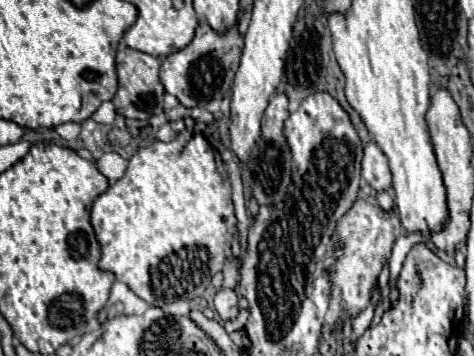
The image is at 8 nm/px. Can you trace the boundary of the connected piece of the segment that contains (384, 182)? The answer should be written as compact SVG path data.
M370 141L364 145L364 157L362 157L362 177L376 189L376 191L390 191L390 169L388 169L388 159L380 151L380 147Z

